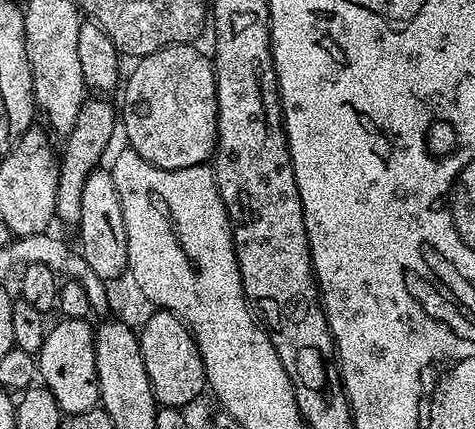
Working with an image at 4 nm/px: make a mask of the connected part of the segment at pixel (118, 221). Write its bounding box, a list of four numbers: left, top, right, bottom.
[75,167,128,282]

